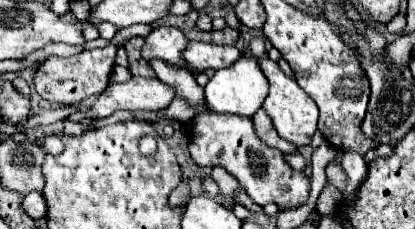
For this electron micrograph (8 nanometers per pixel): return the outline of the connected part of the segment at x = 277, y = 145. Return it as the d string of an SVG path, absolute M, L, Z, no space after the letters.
M264 109L256 111L254 117L252 117L252 121L254 121L254 127L256 127L258 137L260 137L266 145L270 145L270 147L274 147L274 149L280 149L282 153L298 153L298 147L296 147L296 145L292 145L292 143L288 143L288 141L284 141L284 139L278 137L278 133L276 133L270 117L264 113Z

